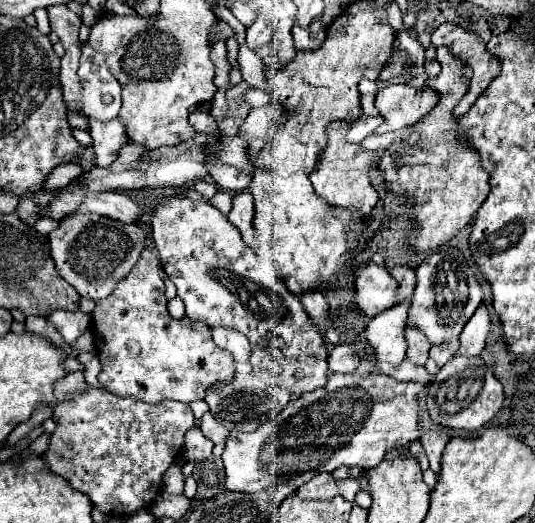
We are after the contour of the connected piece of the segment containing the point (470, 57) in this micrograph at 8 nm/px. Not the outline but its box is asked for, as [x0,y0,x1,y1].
[431,23,501,117]

